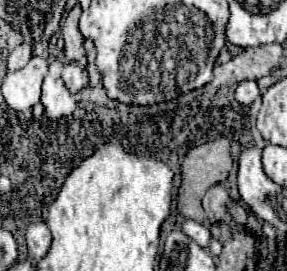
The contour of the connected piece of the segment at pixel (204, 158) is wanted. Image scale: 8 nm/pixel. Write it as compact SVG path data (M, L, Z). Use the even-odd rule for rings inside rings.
M218 138L218 140L206 142L202 146L192 148L186 154L186 158L182 162L182 186L180 186L180 194L178 194L178 210L184 214L184 218L192 218L204 226L210 226L210 220L206 218L204 208L202 208L204 192L210 186L224 182L228 178L230 168L232 168L232 156L230 156L230 140L228 138Z

